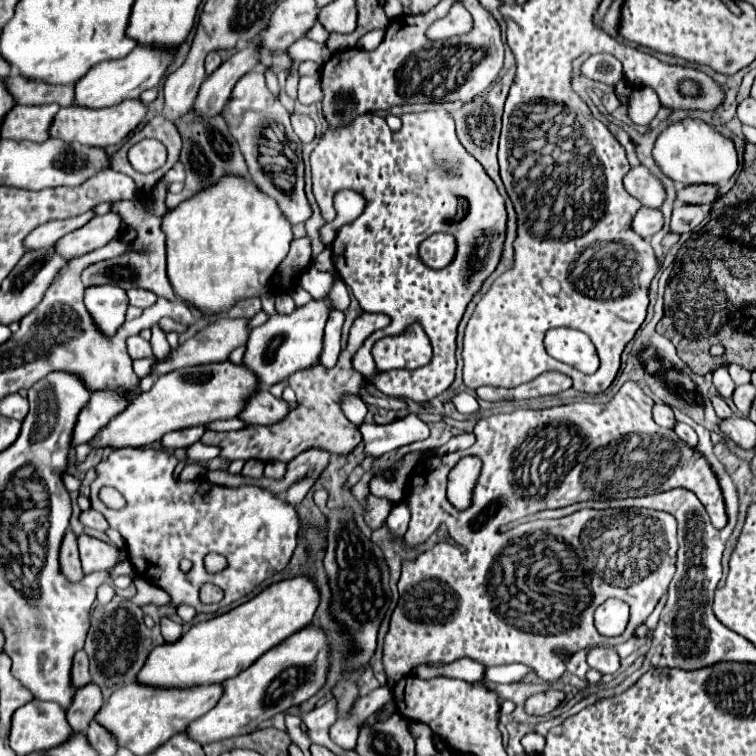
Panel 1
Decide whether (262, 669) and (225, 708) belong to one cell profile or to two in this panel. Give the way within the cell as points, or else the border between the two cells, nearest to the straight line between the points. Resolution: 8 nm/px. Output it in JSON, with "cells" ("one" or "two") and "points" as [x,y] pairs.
{"cells":"one","points":[[248,701]]}

